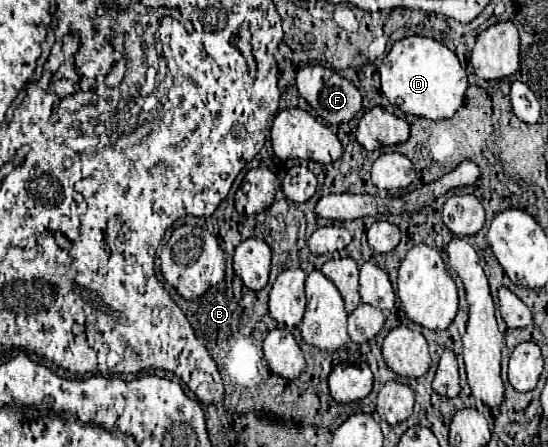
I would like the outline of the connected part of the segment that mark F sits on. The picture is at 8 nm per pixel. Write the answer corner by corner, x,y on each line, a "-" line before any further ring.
304,66
298,76
296,76
296,86
300,96
306,98
306,102
316,110
316,114
320,118
324,118
328,124
342,124
354,118
354,114
362,108
362,96
358,92
358,88
342,78
340,74
336,74
330,68
324,66

